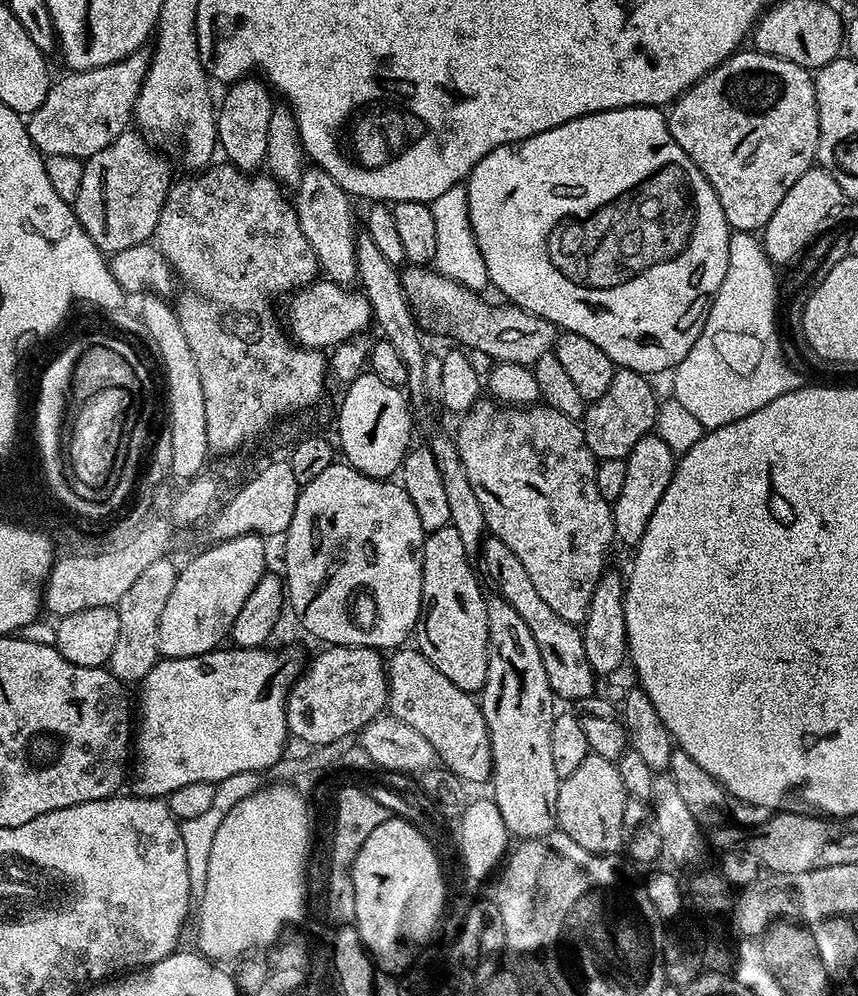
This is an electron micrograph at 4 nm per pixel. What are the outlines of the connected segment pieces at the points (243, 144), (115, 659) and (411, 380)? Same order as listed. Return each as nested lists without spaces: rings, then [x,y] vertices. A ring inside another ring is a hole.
[[[249,74],[227,85],[224,101],[216,108],[216,139],[223,159],[233,168],[248,174],[265,163],[266,142],[270,130],[270,114],[274,107],[273,93],[263,79]],[[269,92],[269,93],[268,93]],[[272,95],[272,96],[271,96]]]
[[[168,558],[153,561],[134,581],[134,586],[122,594],[119,604],[115,605],[118,614],[118,642],[114,642],[114,654],[110,654],[107,667],[113,676],[121,682],[135,680],[140,682],[158,661],[156,643],[158,642],[158,622],[162,618],[162,606],[174,590],[178,571]]]
[[[367,230],[361,231],[355,237],[356,242],[356,264],[358,270],[358,284],[364,293],[364,297],[372,307],[372,319],[378,325],[383,335],[398,350],[398,356],[408,371],[407,391],[413,397],[425,395],[423,367],[426,365],[426,358],[429,353],[424,349],[424,340],[420,337],[421,325],[418,323],[413,311],[408,306],[408,300],[404,296],[404,287],[400,284],[400,272],[382,258],[378,246],[374,246],[374,238],[370,238]]]

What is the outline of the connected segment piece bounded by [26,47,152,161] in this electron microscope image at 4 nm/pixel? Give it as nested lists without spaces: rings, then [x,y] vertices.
[[[142,47],[134,54],[122,58],[110,66],[102,66],[85,72],[69,71],[64,74],[68,76],[62,77],[57,84],[55,81],[46,94],[46,102],[42,102],[42,106],[38,106],[38,110],[31,112],[26,120],[28,133],[34,142],[36,151],[44,156],[66,154],[70,158],[85,161],[89,156],[98,154],[98,150],[110,146],[110,142],[114,142],[114,138],[121,136],[133,119],[138,90],[146,78],[146,70],[151,61],[151,51],[147,47]]]

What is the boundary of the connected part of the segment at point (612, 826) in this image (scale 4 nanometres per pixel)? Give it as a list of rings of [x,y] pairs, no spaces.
[[[588,755],[582,758],[574,774],[560,781],[556,799],[556,824],[559,831],[565,832],[582,850],[597,852],[600,856],[616,854],[623,849],[622,813],[630,793],[624,789],[622,774],[618,774],[615,763],[601,756]]]

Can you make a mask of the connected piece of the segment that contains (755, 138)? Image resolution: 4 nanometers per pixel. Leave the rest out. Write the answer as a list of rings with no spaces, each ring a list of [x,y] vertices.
[[[738,50],[729,60],[723,60],[716,68],[709,70],[698,83],[685,90],[677,100],[673,100],[667,109],[666,119],[674,143],[682,146],[682,150],[686,150],[690,162],[694,162],[694,166],[698,166],[698,170],[702,170],[706,182],[710,182],[710,186],[722,206],[722,214],[726,214],[729,229],[756,234],[766,226],[766,222],[770,222],[770,214],[774,214],[774,210],[778,210],[778,202],[782,202],[782,198],[786,198],[786,190],[790,190],[790,186],[794,186],[794,182],[798,182],[798,178],[802,178],[802,174],[806,174],[809,168],[813,167],[818,150],[820,127],[816,109],[816,81],[813,73],[794,62],[771,56],[765,52],[744,51]]]

